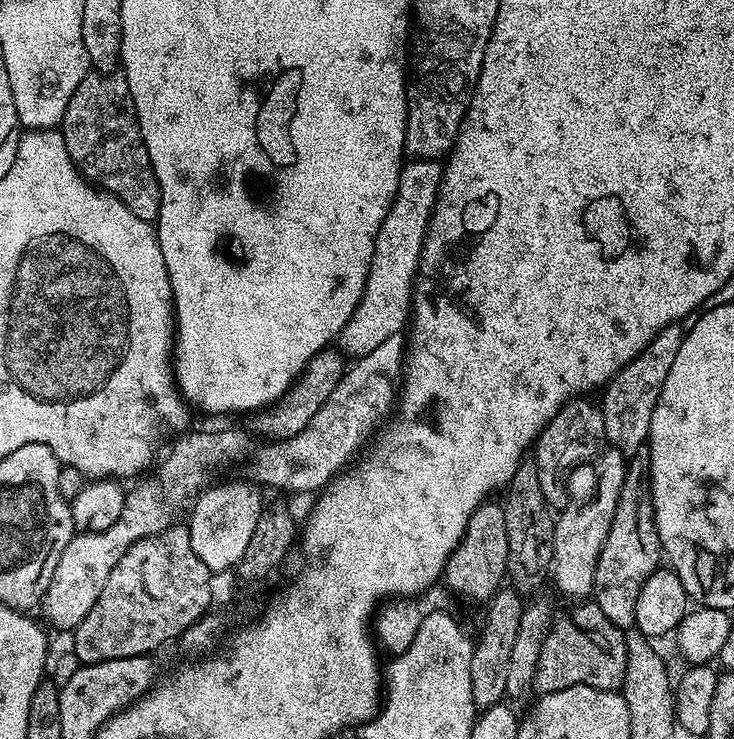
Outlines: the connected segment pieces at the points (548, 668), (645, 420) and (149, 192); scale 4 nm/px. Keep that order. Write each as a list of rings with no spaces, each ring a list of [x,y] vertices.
[[[595,602],[577,604],[580,604],[577,608],[555,617],[551,632],[544,640],[536,666],[534,688],[537,693],[557,692],[579,684],[607,692],[623,689],[628,661],[625,629],[616,628]]]
[[[677,322],[662,329],[638,355],[612,379],[611,384],[603,389],[604,435],[607,443],[617,452],[635,454],[645,447],[650,418],[654,406],[662,394],[662,382],[670,374],[670,365],[678,355],[678,346],[682,346],[686,328]]]
[[[93,71],[84,76],[82,82],[78,82],[78,90],[74,90],[74,94],[66,106],[62,131],[70,158],[80,169],[80,175],[89,184],[109,192],[111,196],[117,196],[127,208],[134,210],[134,214],[138,214],[138,218],[153,222],[158,219],[160,216],[158,178],[154,174],[148,157],[146,142],[142,138],[142,130],[136,117],[136,107],[130,94],[130,86],[124,75],[116,72]]]

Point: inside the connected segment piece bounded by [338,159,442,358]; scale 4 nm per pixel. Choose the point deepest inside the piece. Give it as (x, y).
(385, 308)

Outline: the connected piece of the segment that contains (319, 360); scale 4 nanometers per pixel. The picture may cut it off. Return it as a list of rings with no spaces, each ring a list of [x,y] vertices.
[[[332,346],[318,353],[305,366],[300,379],[288,389],[288,395],[283,400],[260,409],[251,417],[253,428],[251,431],[253,433],[256,431],[260,436],[268,436],[264,438],[275,442],[288,440],[302,430],[306,430],[306,426],[310,426],[310,420],[314,418],[314,414],[318,414],[318,410],[322,410],[322,406],[326,406],[326,402],[334,394],[334,388],[338,386],[340,379],[344,376],[346,371],[344,360],[346,361],[345,353]]]

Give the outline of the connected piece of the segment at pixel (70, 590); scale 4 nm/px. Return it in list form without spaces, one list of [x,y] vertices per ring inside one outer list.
[[[224,428],[221,432],[192,431],[175,437],[163,449],[151,471],[137,479],[132,489],[127,489],[121,517],[109,529],[101,532],[77,531],[70,542],[66,542],[66,550],[62,550],[62,558],[58,558],[54,578],[42,601],[43,619],[49,625],[52,623],[56,628],[75,630],[82,618],[94,610],[94,602],[98,602],[98,594],[102,594],[102,586],[106,586],[106,578],[110,578],[110,572],[118,566],[122,556],[144,537],[157,536],[173,527],[177,523],[176,512],[184,507],[185,511],[213,483],[212,475],[219,468],[226,467],[239,456],[249,455],[249,433],[240,428]]]

